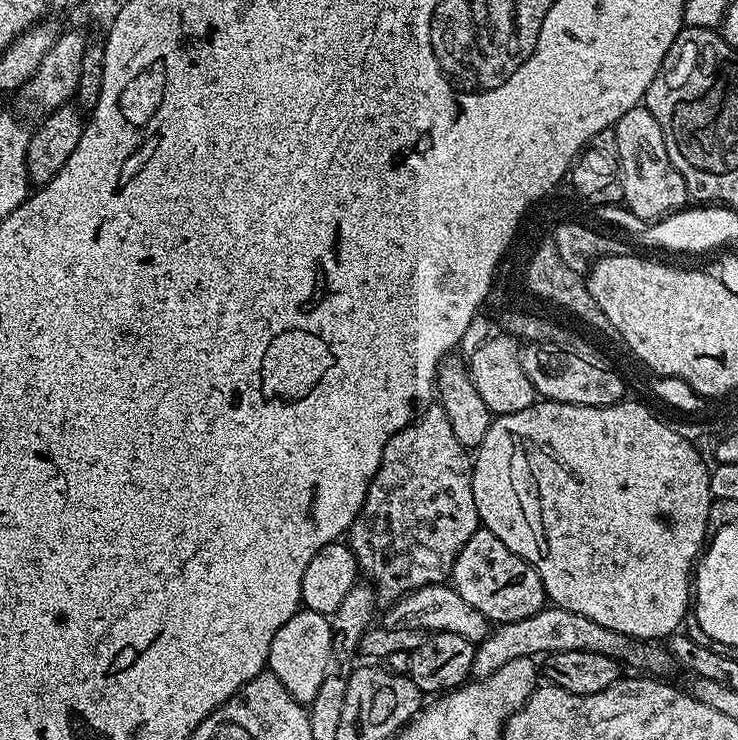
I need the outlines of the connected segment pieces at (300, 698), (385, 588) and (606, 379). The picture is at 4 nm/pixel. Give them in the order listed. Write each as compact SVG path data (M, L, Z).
M301 607L294 615L290 618L290 622L285 622L283 626L278 629L278 634L274 634L274 642L270 642L270 654L268 655L268 662L266 665L267 671L274 674L274 678L278 678L278 682L282 682L282 686L286 686L288 693L296 699L300 704L308 706L316 693L325 687L324 675L328 672L328 664L333 663L332 659L332 622L331 619L323 612L315 612L309 608Z
M432 402L419 413L418 419L386 442L382 462L374 474L362 510L346 533L347 543L356 555L357 565L368 571L367 579L381 601L391 602L427 584L447 581L452 567L466 542L481 527L474 506L472 460L451 430L446 410Z
M525 343L520 350L520 361L522 370L534 386L537 397L545 400L601 408L619 404L625 399L625 377L609 375L609 372L605 372L602 366L592 366L589 362L582 362L579 354L561 348L559 344Z

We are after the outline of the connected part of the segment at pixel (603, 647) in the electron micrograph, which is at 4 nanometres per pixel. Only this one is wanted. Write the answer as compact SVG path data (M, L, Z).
M546 606L530 618L522 618L518 622L493 627L487 638L476 645L471 675L476 680L484 680L490 674L502 670L506 662L514 662L514 658L523 656L540 658L547 653L562 650L590 650L590 654L613 656L620 661L621 665L628 667L629 664L630 667L640 671L637 673L647 673L652 678L664 674L660 672L668 672L674 668L674 661L667 647L659 643L635 640L632 636L606 630L606 626L593 622L591 618L585 618L583 614L574 614L565 608Z

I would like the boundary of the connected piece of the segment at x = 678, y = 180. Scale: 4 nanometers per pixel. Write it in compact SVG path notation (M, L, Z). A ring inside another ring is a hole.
M643 106L626 110L626 114L622 114L614 125L615 132L614 151L620 162L620 181L626 207L647 222L660 221L683 209L690 200L686 182L682 174L678 174L674 162L670 162L670 154L666 154L666 138L654 114Z

